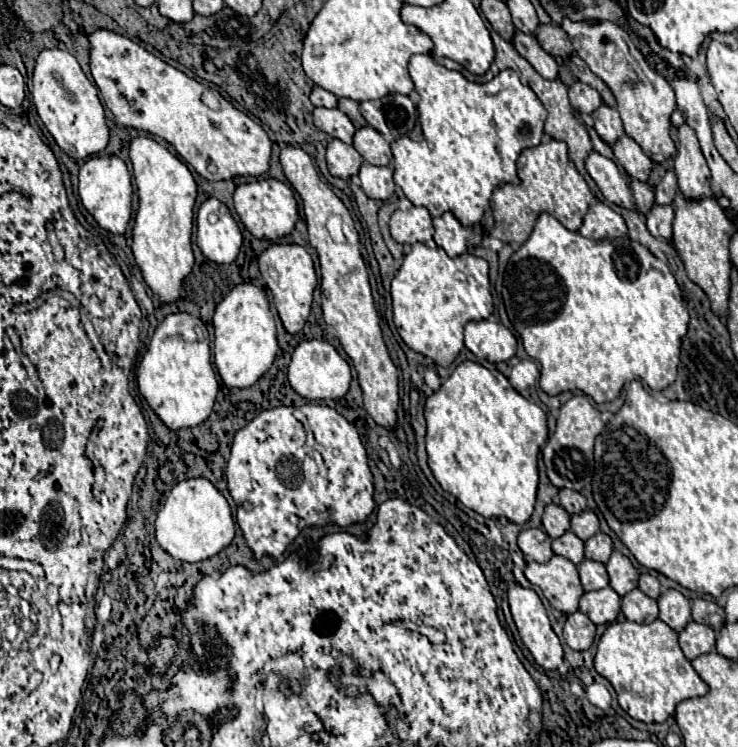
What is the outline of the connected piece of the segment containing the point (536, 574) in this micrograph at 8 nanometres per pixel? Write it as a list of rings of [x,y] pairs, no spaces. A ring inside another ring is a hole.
[[[553,555],[543,565],[529,561],[525,577],[531,585],[537,585],[543,591],[553,609],[561,613],[575,613],[579,609],[579,597],[585,591],[579,581],[577,567],[569,559]]]

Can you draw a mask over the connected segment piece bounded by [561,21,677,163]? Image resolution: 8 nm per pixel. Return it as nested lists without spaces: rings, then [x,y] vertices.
[[[563,21],[563,31],[567,33],[575,53],[589,65],[589,69],[605,81],[611,93],[617,99],[617,111],[623,119],[625,133],[645,151],[645,155],[653,163],[665,163],[675,153],[675,143],[669,135],[671,129],[671,113],[675,111],[675,93],[659,73],[655,73],[647,61],[643,61],[643,53],[639,53],[635,41],[625,29],[617,25],[575,25],[573,21]]]

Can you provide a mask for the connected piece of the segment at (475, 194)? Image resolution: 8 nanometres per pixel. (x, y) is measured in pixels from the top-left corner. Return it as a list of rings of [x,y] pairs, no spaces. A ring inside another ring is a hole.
[[[419,53],[409,61],[409,75],[415,83],[415,91],[419,93],[417,115],[423,139],[413,141],[409,137],[399,137],[391,143],[393,181],[397,187],[401,187],[401,191],[413,205],[425,207],[431,217],[453,211],[453,215],[463,225],[479,225],[485,209],[489,207],[491,191],[505,183],[519,185],[515,169],[517,157],[523,149],[539,145],[547,111],[533,89],[529,85],[523,85],[513,69],[501,71],[487,83],[473,83],[459,71],[451,71],[439,65],[431,53]]]

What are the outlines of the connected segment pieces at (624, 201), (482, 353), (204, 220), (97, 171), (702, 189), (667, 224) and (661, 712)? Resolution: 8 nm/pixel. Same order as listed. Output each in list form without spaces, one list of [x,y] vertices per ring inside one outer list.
[[[591,151],[585,159],[585,169],[591,175],[591,179],[597,183],[607,201],[633,209],[631,189],[611,159],[599,155],[597,151]]]
[[[495,319],[469,321],[465,325],[465,347],[487,368],[489,363],[509,361],[515,355],[515,335]]]
[[[207,199],[197,211],[197,245],[215,263],[233,263],[243,243],[241,231],[225,203]]]
[[[115,155],[87,159],[79,169],[79,195],[81,195],[85,209],[95,217],[95,221],[103,229],[107,229],[111,233],[125,231],[125,227],[131,219],[133,185],[131,185],[131,175],[129,175],[123,159],[119,159]]]
[[[687,123],[679,127],[679,149],[673,165],[679,179],[679,191],[685,199],[713,197],[711,171],[699,149],[695,131]]]
[[[653,205],[651,213],[647,215],[647,229],[653,237],[665,237],[669,243],[673,239],[673,207],[671,205]]]
[[[627,619],[611,623],[599,639],[595,671],[615,689],[619,707],[643,723],[663,723],[673,715],[673,709],[679,701],[707,695],[709,691],[705,681],[695,673],[679,649],[677,633],[661,619],[655,619],[647,625]]]

